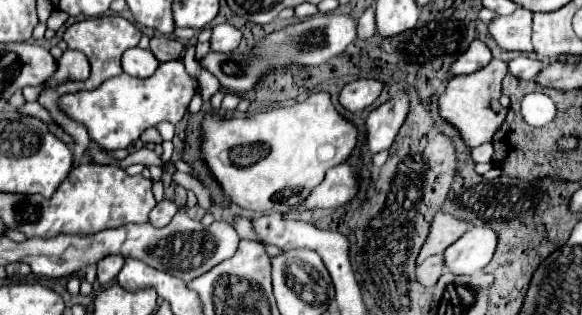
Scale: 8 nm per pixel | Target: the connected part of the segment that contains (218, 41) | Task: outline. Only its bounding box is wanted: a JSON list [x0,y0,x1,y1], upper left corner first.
[210,23,242,53]

